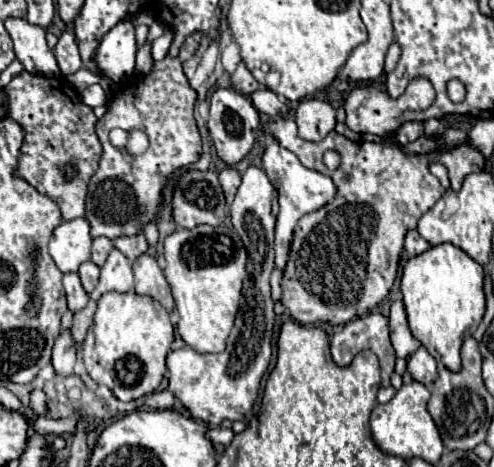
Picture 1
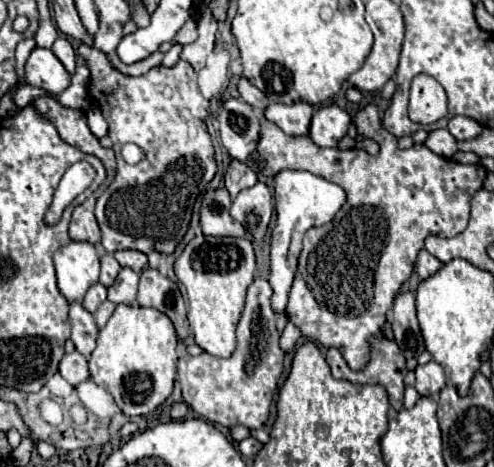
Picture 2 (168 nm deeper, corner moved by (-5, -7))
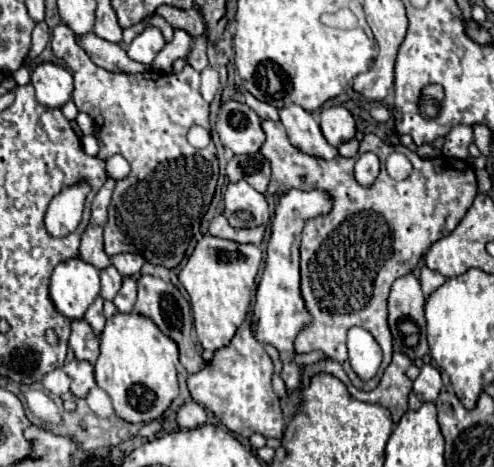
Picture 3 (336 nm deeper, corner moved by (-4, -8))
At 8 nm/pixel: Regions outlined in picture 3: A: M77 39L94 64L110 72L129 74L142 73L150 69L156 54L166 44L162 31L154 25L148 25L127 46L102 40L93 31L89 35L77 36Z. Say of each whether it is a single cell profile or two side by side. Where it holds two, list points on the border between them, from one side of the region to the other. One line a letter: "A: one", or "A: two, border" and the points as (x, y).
A: two, border (126, 46), (124, 51), (132, 59), (149, 67)

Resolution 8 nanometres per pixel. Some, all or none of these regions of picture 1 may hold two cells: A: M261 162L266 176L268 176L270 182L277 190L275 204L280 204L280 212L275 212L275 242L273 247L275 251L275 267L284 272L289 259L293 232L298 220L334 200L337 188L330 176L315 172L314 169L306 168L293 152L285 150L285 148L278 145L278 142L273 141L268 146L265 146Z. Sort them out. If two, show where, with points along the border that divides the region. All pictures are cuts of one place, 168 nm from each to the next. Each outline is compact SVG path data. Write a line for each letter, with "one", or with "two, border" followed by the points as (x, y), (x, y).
A: one

